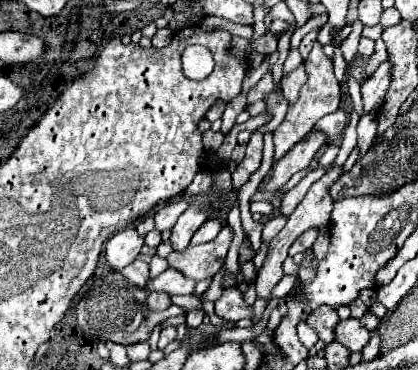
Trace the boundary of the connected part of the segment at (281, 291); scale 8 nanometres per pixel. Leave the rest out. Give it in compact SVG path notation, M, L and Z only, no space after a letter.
M296 275L285 276L279 281L279 283L272 290L270 300L274 298L284 298L292 290L295 281L297 279Z

